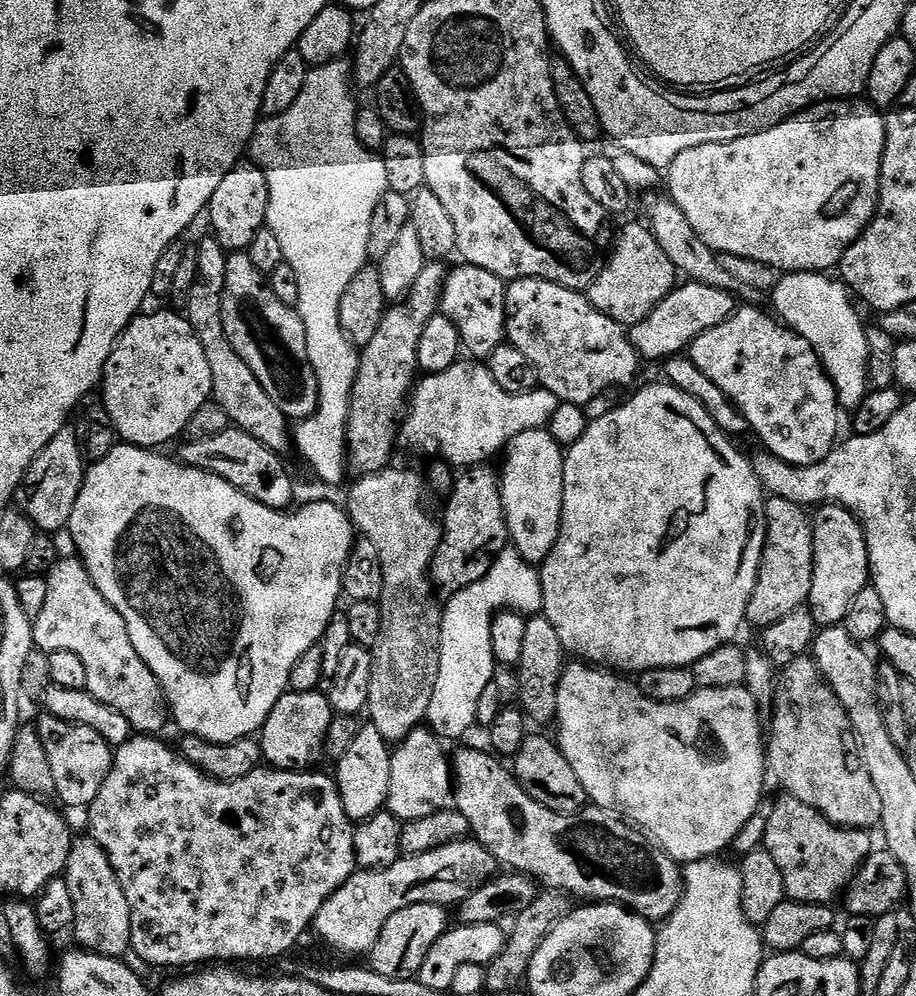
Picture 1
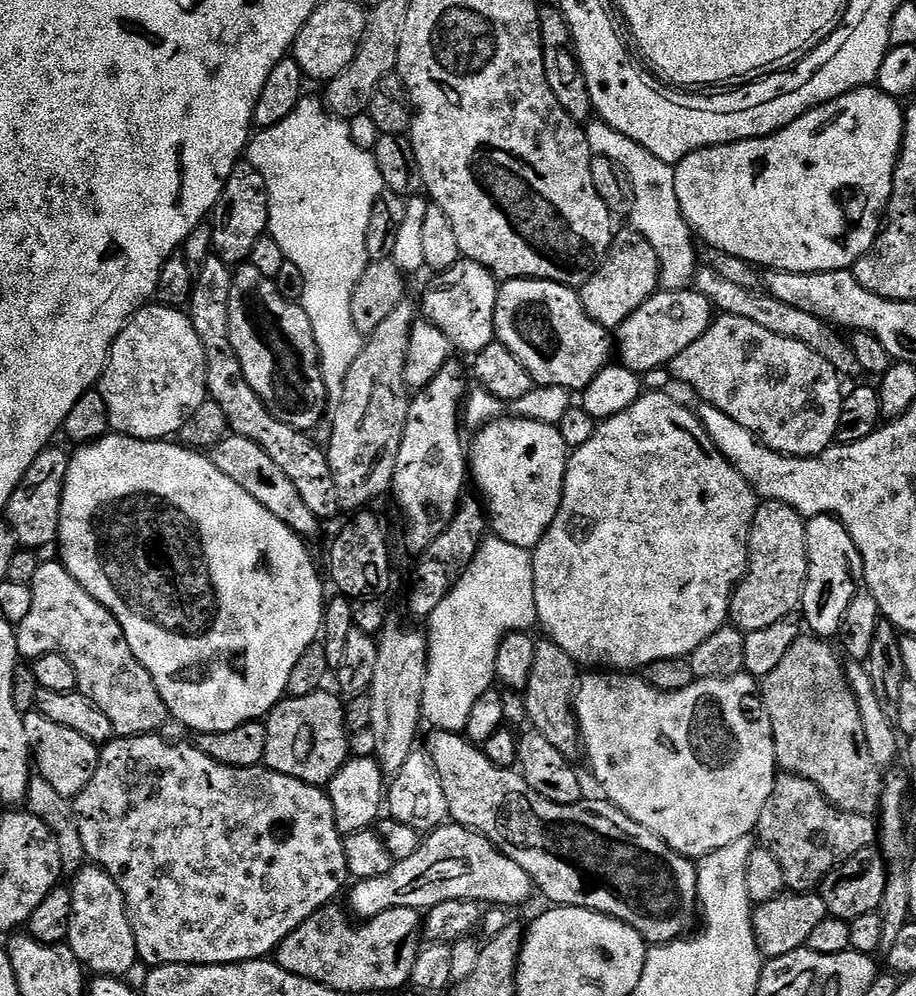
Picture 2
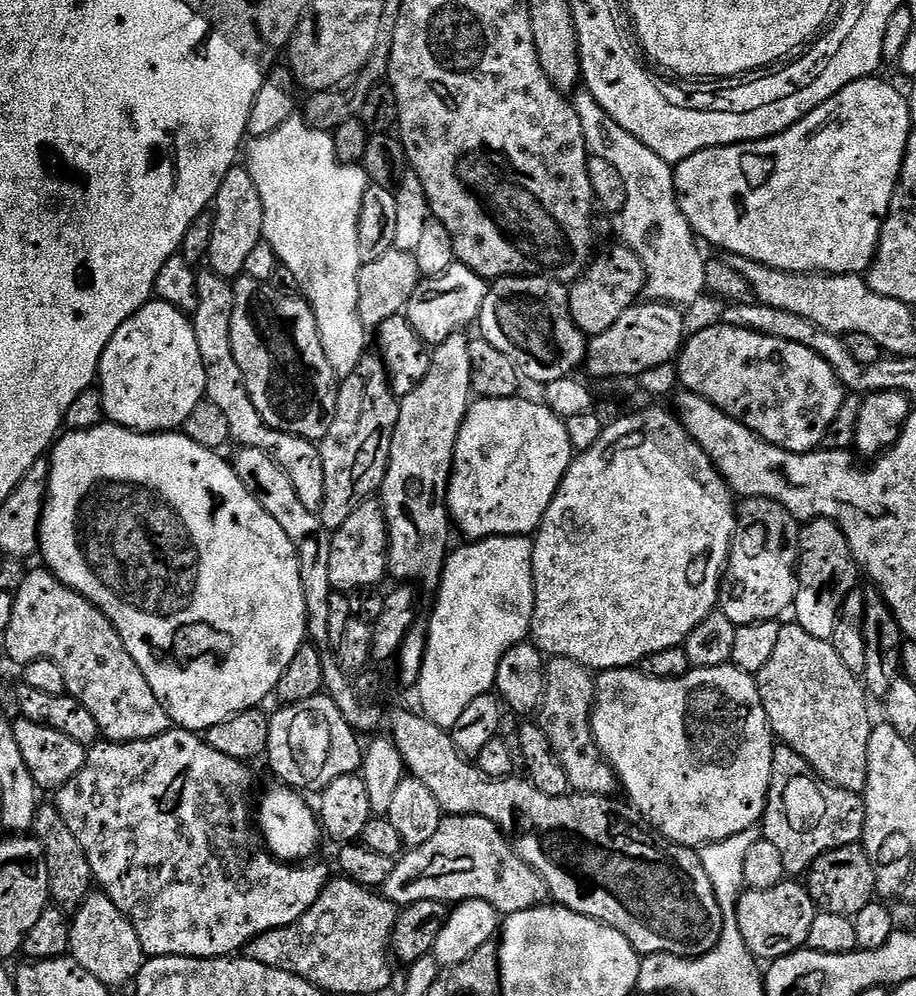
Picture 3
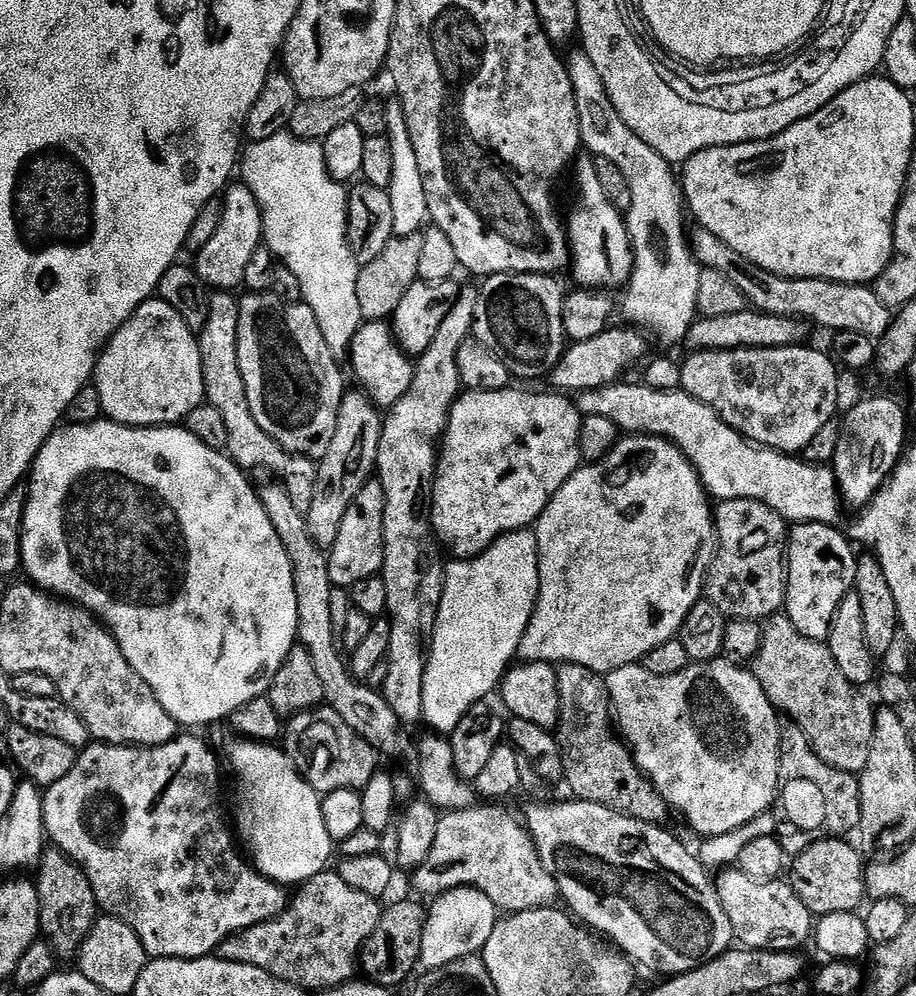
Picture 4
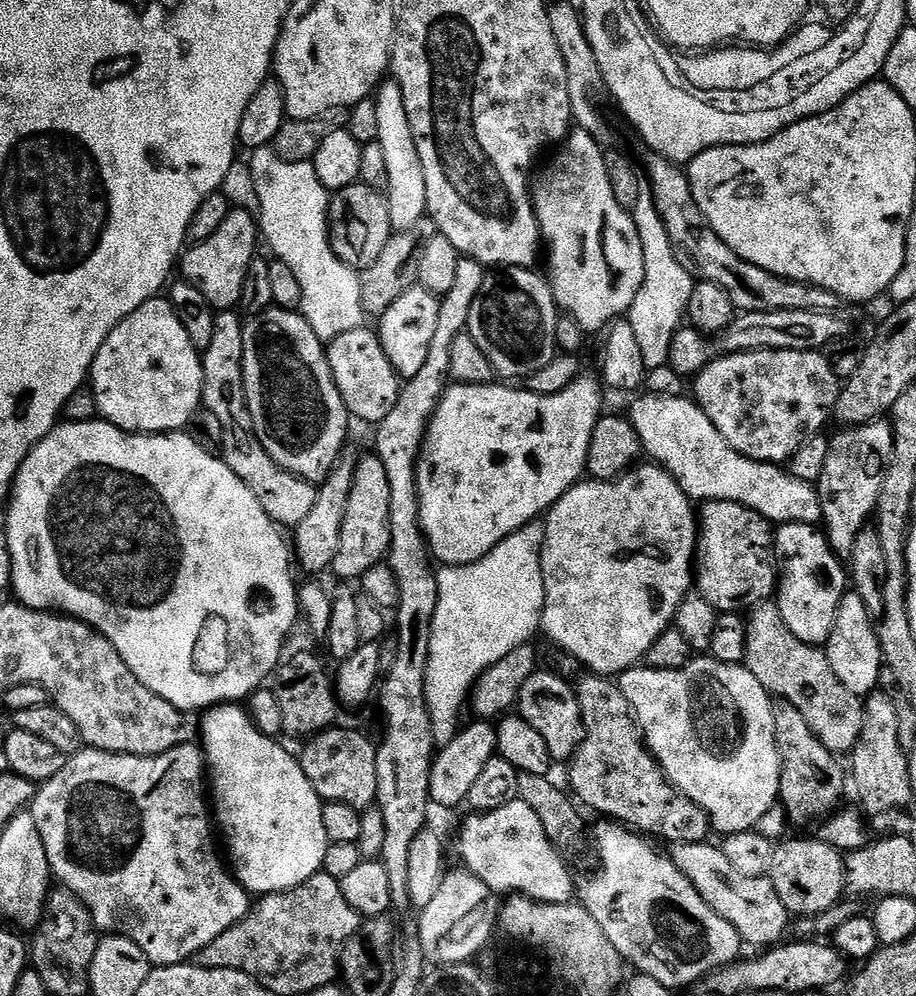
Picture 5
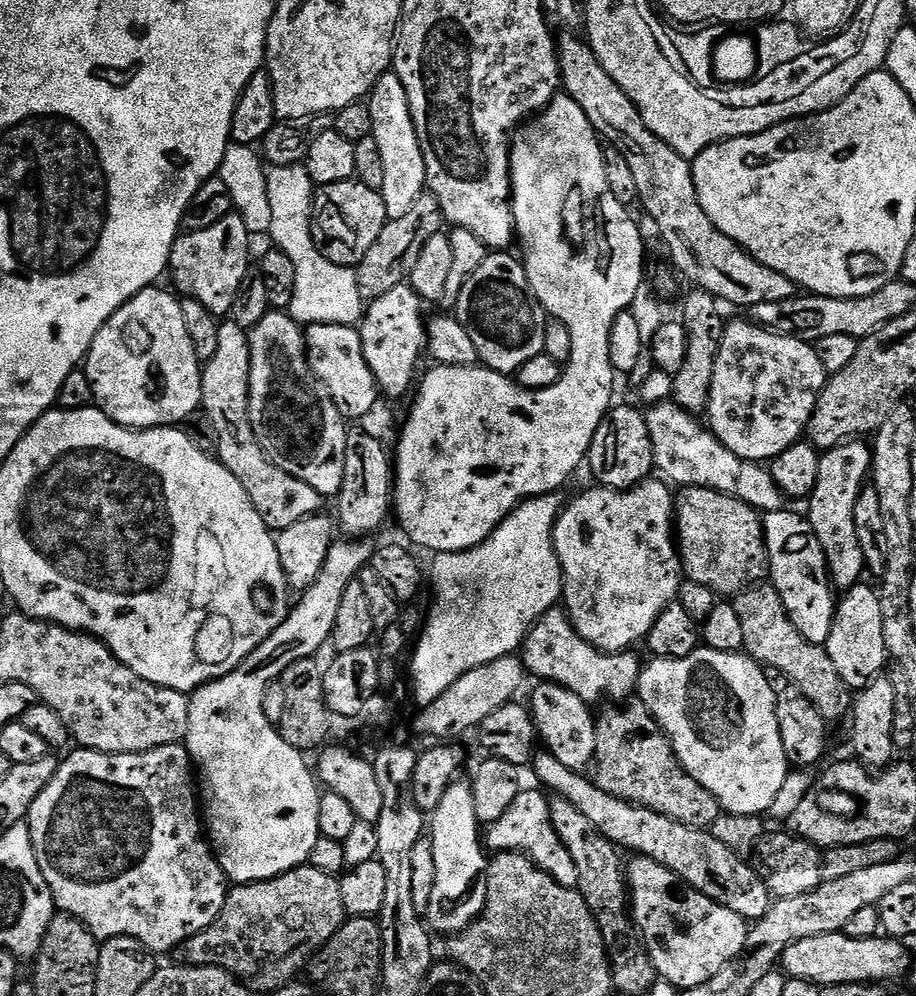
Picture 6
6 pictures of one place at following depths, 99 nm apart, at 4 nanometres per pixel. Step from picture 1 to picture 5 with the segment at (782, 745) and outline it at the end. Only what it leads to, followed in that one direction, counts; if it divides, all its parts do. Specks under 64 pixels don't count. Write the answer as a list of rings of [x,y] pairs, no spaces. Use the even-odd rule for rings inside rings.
[[[760,606],[749,616],[752,617],[746,620],[747,671],[754,674],[765,692],[773,697],[781,696],[783,703],[799,710],[826,750],[833,754],[851,753],[862,732],[864,700],[847,692],[836,681],[823,647],[804,644],[790,634],[790,626],[786,626],[779,607]]]

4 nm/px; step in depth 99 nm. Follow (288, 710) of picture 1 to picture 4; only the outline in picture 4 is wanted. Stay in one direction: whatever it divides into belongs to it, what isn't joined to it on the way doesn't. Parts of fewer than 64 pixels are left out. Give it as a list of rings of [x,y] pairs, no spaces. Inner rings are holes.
[[[330,710],[321,711],[319,714],[311,711],[293,715],[287,721],[286,732],[287,735],[289,732],[292,736],[300,736],[300,744],[296,740],[290,741],[287,751],[292,763],[300,771],[300,777],[315,792],[327,794],[347,788],[363,790],[366,782],[370,782],[373,773],[378,770],[376,751],[361,736],[354,734],[354,730],[350,730],[350,726],[346,726],[346,722],[338,718],[338,714]]]

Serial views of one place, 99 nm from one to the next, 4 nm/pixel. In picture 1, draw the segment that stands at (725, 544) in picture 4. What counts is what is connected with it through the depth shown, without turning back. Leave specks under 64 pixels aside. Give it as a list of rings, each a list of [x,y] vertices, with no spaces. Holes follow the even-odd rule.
[[[772,496],[764,505],[764,516],[768,520],[768,534],[764,537],[764,553],[758,570],[758,582],[754,586],[754,594],[748,603],[746,617],[747,623],[753,624],[757,630],[774,626],[774,622],[786,618],[790,610],[798,610],[807,605],[810,586],[814,578],[814,538],[809,513],[804,512],[807,511],[801,505],[777,496]]]

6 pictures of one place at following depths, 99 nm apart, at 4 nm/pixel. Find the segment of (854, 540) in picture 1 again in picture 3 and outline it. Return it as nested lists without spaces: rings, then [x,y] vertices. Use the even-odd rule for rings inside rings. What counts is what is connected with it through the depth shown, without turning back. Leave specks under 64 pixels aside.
[[[835,520],[807,521],[800,529],[800,550],[798,587],[794,605],[795,623],[800,624],[802,630],[806,630],[806,634],[814,634],[814,638],[831,640],[834,634],[834,626],[840,621],[840,608],[844,605],[846,597],[857,587],[856,572],[858,576],[858,565],[856,559],[852,556],[850,546]]]

